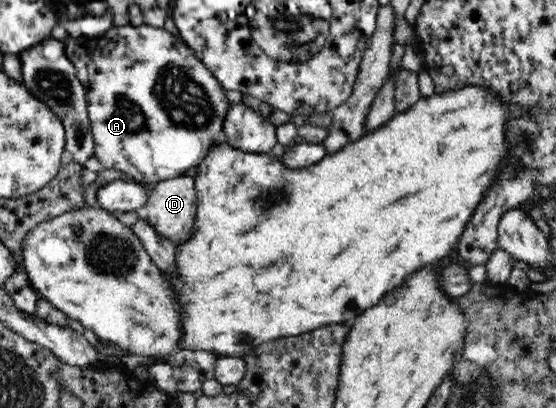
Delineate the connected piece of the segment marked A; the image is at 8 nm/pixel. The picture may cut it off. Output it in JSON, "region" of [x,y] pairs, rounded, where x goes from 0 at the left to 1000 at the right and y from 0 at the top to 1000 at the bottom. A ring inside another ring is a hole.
{"region":[[[261,54],[250,64],[203,61],[173,93],[121,86],[110,100],[155,225],[162,316],[171,346],[169,382],[185,412],[219,417],[250,451],[279,453],[356,407],[379,360],[403,346],[401,292],[415,260],[406,218],[351,137],[349,123],[299,71]]]}

